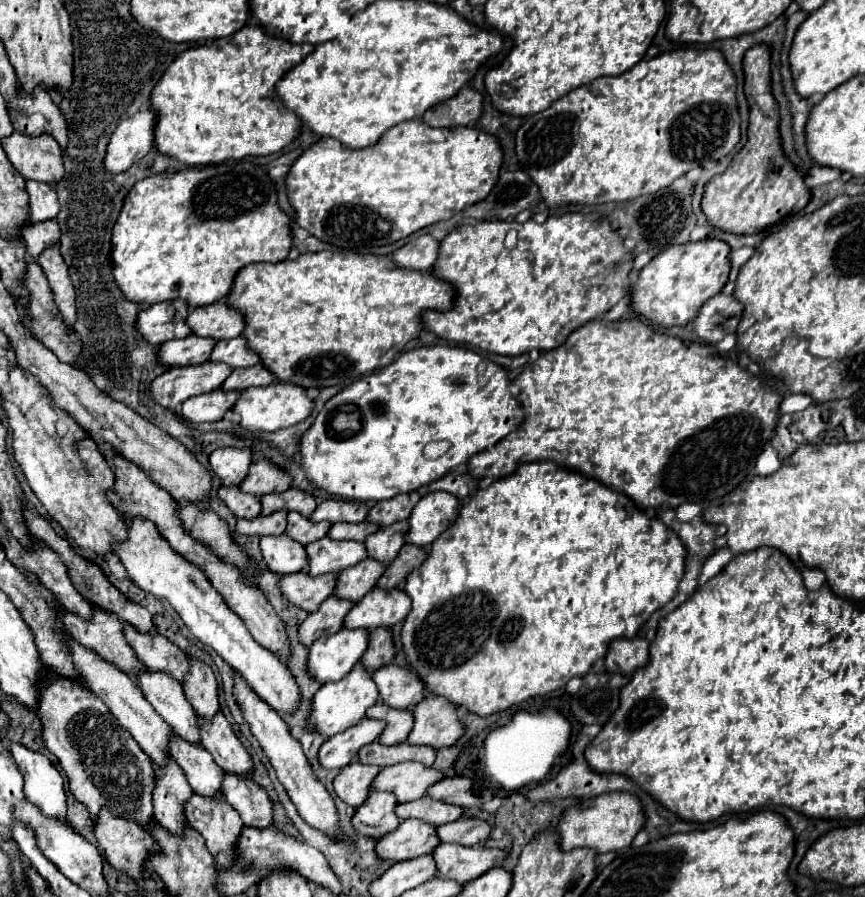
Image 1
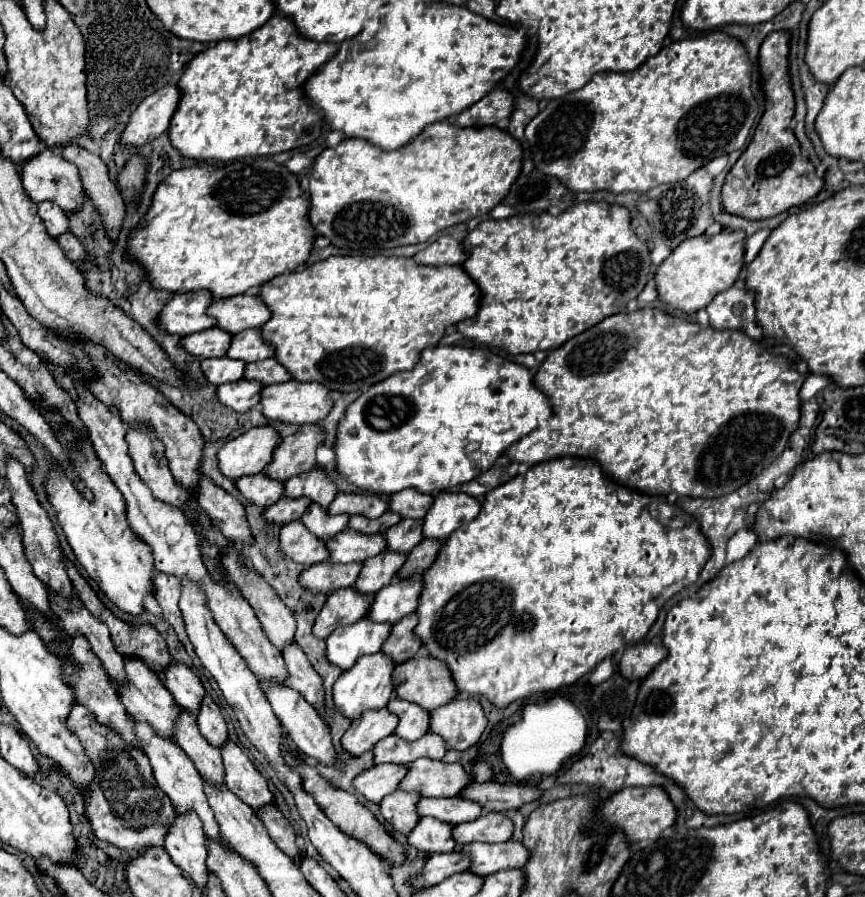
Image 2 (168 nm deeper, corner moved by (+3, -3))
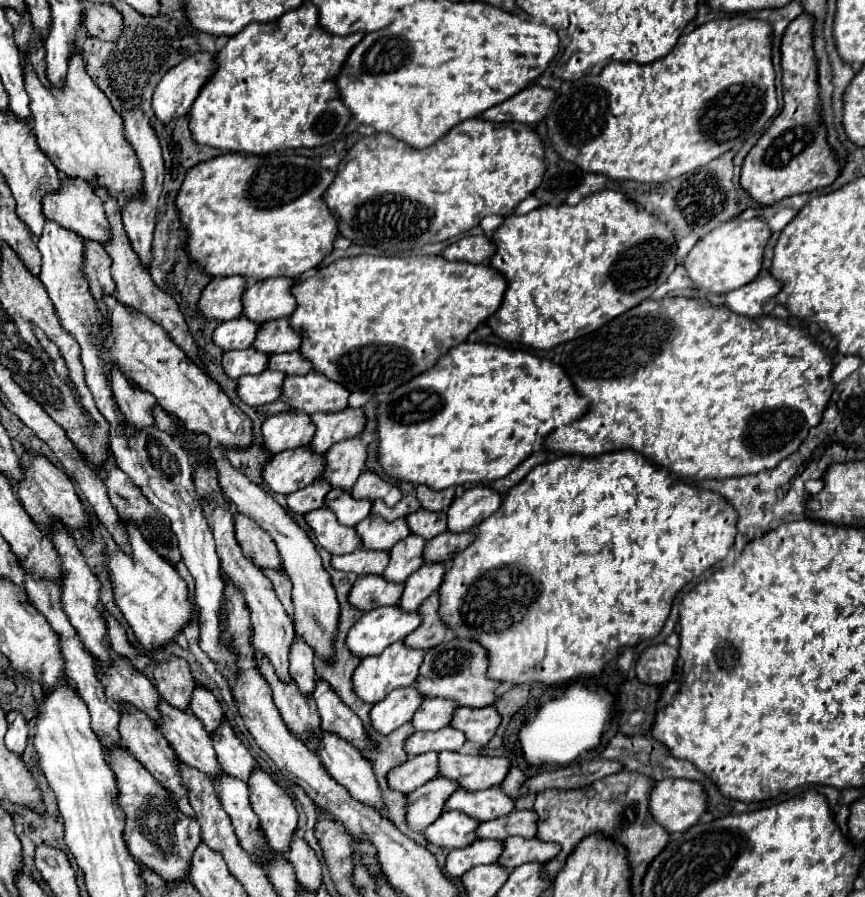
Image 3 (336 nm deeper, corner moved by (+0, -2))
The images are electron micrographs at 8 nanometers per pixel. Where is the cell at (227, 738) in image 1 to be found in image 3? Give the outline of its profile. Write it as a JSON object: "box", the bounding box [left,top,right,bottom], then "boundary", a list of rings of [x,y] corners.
{"box":[247,768,297,852],"boundary":[[[255,768],[251,772],[247,786],[251,808],[259,816],[271,848],[287,852],[291,834],[297,828],[297,810],[293,800],[261,768]]]}

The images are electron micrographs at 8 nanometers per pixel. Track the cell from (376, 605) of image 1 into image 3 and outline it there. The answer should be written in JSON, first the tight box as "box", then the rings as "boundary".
{"box":[397,564,443,612],"boundary":[[[423,564],[417,572],[413,572],[413,576],[405,580],[405,590],[397,606],[403,612],[417,612],[421,602],[439,588],[439,584],[443,582],[443,574],[443,564]]]}

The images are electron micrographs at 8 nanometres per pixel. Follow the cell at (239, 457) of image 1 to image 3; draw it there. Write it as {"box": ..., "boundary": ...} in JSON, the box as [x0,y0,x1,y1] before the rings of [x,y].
{"box":[261,412,313,454],"boundary":[[[283,412],[267,418],[261,428],[263,448],[269,454],[305,446],[313,438],[313,424],[307,414]]]}

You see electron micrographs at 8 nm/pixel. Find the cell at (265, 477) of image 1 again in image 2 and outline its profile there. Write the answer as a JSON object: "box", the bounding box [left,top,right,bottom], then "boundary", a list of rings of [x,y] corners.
{"box":[266,423,326,481],"boundary":[[[308,423],[300,433],[284,437],[274,451],[272,463],[266,467],[270,477],[286,481],[288,477],[310,471],[316,465],[316,449],[324,443],[326,435],[320,423]]]}

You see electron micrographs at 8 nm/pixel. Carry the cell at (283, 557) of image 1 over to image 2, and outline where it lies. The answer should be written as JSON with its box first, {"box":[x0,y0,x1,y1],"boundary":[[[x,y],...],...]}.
{"box":[280,521,330,565],"boundary":[[[290,521],[280,531],[280,547],[284,555],[300,565],[314,565],[322,563],[330,557],[330,551],[326,547],[326,539],[316,537],[310,533],[302,521]]]}

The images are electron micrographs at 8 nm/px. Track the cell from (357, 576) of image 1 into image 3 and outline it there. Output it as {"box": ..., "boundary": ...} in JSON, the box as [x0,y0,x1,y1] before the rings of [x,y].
{"box":[381,534,425,582],"boundary":[[[413,534],[401,540],[399,544],[395,544],[389,550],[391,560],[381,576],[389,582],[405,582],[417,568],[423,566],[423,558],[421,558],[423,546],[425,546],[425,540]]]}

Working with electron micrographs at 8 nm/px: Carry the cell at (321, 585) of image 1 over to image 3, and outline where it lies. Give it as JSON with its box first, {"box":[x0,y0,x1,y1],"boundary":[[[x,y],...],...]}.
{"box":[331,548,389,576],"boundary":[[[357,548],[351,554],[345,556],[333,556],[331,566],[341,572],[353,572],[357,576],[365,574],[381,574],[389,562],[389,552],[377,552],[377,550],[363,550]]]}

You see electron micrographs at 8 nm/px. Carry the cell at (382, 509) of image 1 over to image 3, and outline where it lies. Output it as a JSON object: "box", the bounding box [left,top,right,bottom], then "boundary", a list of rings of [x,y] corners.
{"box":[417,486,455,512],"boundary":[[[417,486],[417,500],[421,500],[421,508],[431,510],[431,512],[445,510],[451,504],[453,496],[455,496],[455,488],[435,492],[435,490],[427,488],[427,486],[421,486],[421,488]]]}

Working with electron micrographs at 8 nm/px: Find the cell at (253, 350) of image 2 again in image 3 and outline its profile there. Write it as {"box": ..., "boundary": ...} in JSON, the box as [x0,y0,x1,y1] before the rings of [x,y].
{"box":[251,318,299,354],"boundary":[[[287,318],[269,320],[261,324],[261,328],[257,330],[255,342],[251,346],[263,354],[293,352],[299,348],[299,334],[295,336],[295,332],[289,328]]]}

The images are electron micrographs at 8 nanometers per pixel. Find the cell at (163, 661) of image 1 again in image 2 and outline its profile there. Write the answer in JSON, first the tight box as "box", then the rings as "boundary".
{"box":[160,663,206,717],"boundary":[[[172,663],[168,673],[164,673],[160,679],[164,681],[164,687],[174,695],[176,703],[196,717],[206,693],[200,679],[182,663]]]}

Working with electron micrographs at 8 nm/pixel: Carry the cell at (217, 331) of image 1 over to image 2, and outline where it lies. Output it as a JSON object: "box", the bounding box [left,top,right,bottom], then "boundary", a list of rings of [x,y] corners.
{"box":[208,293,270,335],"boundary":[[[242,293],[236,297],[214,299],[208,309],[208,315],[218,321],[220,329],[236,335],[244,329],[262,327],[270,319],[270,309],[258,295]]]}

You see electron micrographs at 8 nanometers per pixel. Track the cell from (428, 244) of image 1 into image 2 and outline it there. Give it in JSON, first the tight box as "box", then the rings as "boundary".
{"box":[416,235,468,265],"boundary":[[[442,235],[434,241],[426,251],[416,253],[416,263],[420,265],[456,265],[468,257],[462,241],[454,239],[452,235]]]}

